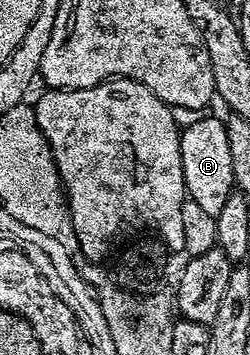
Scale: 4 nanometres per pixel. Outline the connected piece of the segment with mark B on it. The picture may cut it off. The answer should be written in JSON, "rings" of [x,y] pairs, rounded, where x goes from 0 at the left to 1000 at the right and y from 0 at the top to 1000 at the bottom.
{"rings":[[[820,330],[764,358],[724,366],[724,448],[732,451],[732,507],[752,566],[800,575],[844,608],[868,608],[936,541],[924,485],[924,417],[908,406],[908,361],[876,330]]]}

